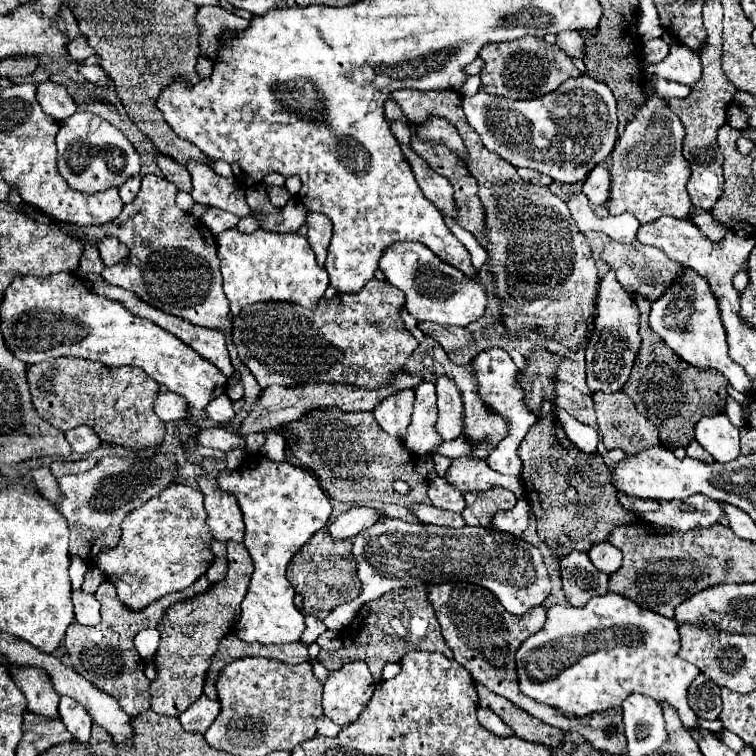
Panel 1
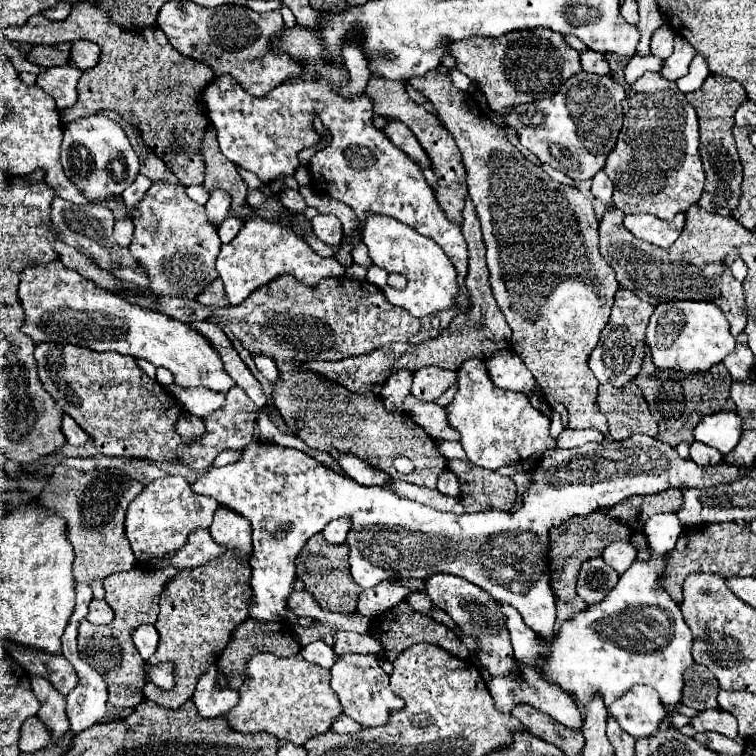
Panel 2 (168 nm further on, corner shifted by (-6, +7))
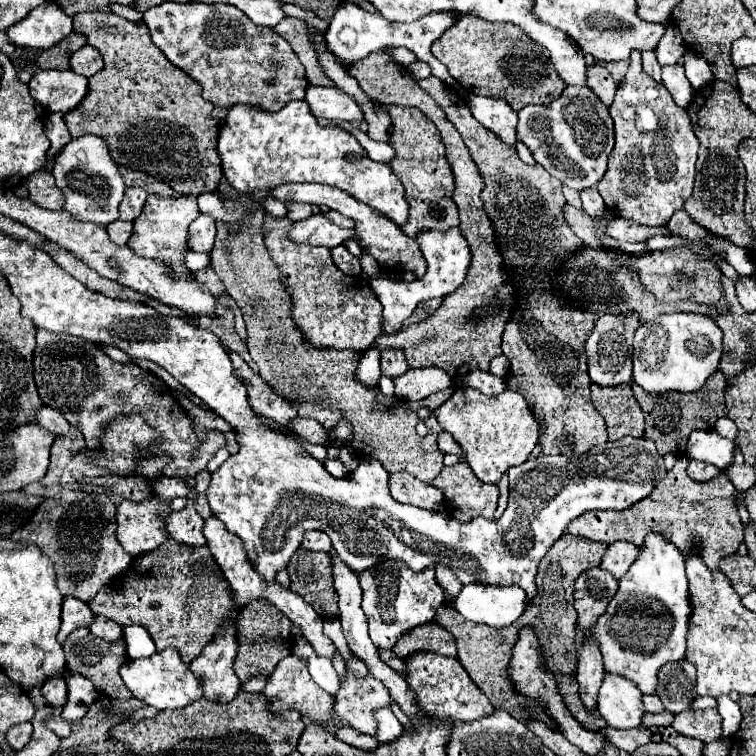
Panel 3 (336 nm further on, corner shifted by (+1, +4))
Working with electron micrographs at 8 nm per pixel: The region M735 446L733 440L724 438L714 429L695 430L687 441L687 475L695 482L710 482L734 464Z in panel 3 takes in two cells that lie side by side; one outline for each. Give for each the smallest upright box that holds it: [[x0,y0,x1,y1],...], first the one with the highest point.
[[686,430,735,471],[686,460,721,482]]

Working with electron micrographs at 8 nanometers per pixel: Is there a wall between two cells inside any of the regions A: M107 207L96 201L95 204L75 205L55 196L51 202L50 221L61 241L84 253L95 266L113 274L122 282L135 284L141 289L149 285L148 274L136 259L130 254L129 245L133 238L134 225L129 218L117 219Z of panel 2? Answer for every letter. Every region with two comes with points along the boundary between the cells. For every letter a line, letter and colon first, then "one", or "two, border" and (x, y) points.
A: two, border (115, 220), (112, 227), (113, 239), (119, 246), (128, 248)

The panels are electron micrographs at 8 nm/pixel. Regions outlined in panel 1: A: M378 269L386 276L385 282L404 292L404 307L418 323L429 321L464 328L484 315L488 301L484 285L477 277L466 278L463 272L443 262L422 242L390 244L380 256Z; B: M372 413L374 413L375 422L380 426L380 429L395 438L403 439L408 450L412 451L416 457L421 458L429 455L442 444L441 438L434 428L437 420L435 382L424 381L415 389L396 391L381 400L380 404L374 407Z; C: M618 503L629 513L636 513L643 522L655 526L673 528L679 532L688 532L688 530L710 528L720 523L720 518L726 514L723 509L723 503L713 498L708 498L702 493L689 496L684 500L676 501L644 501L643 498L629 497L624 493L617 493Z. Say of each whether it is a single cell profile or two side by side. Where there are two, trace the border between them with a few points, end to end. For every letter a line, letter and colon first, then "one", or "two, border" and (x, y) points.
A: one
B: two, border (414, 389), (412, 413), (403, 439)
C: two, border (659, 501), (657, 508), (638, 516)

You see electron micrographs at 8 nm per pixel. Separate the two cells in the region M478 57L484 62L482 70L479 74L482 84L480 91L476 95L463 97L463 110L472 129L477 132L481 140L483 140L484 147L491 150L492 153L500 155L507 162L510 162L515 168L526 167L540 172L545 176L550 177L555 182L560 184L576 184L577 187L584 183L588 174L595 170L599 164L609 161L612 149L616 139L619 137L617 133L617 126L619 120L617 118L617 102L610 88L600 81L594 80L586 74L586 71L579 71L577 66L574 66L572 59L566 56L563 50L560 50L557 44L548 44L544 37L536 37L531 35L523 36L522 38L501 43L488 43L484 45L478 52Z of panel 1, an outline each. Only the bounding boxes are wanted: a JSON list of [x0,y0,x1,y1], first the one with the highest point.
[[478,35,581,101],[463,71,617,184]]

